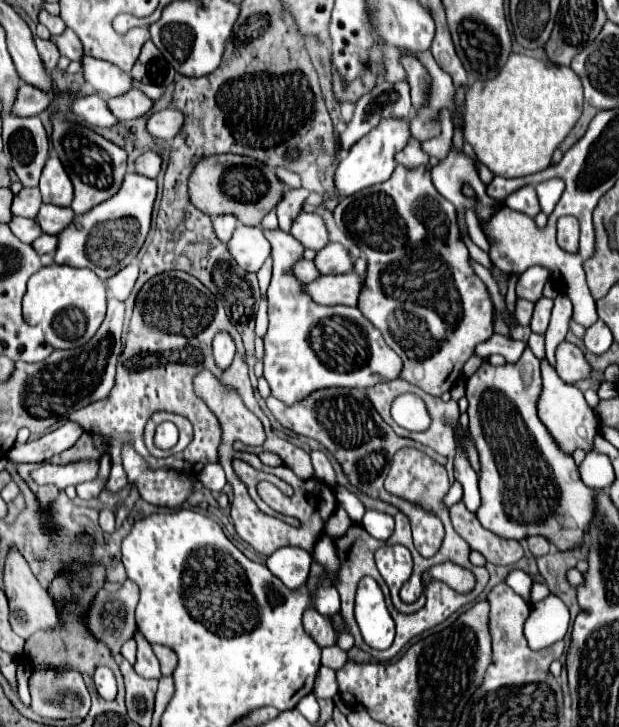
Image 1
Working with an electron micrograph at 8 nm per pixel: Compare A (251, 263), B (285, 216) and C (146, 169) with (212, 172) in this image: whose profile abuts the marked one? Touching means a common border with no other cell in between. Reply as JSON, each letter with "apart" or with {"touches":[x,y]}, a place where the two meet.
{"A":{"touches":[249,225]},"B":{"touches":[280,198]},"C":"apart"}

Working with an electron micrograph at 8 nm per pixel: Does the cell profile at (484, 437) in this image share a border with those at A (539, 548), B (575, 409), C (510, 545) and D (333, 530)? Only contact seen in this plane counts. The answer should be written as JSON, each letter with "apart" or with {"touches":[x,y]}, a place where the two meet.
{"A":{"touches":[541,536]},"B":{"touches":[541,421]},"C":{"touches":[494,532]},"D":"apart"}

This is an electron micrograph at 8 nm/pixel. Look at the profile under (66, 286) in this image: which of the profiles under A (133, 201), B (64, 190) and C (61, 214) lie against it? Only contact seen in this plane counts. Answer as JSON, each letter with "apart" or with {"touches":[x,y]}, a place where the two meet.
{"A":{"touches":[81,267]},"B":"apart","C":"apart"}

